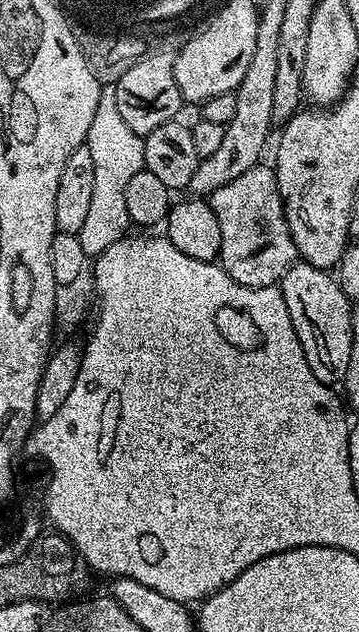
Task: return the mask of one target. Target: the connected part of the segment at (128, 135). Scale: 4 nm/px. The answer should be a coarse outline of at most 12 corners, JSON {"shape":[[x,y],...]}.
{"shape":[[103,87],[85,148],[96,170],[78,231],[96,258],[131,231],[124,189],[146,167],[145,139]]}

